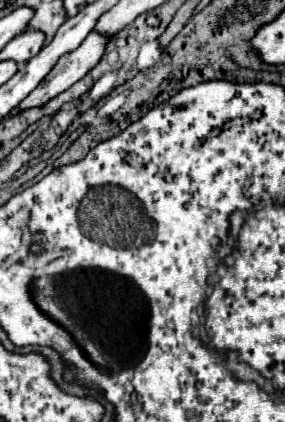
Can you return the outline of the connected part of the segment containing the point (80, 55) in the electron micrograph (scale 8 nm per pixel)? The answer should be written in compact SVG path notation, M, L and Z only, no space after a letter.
M92 30L76 50L60 56L60 60L48 72L48 76L34 88L34 92L30 92L30 96L26 98L26 106L20 104L20 108L42 106L60 92L68 90L78 80L82 80L104 56L108 40L108 36Z

